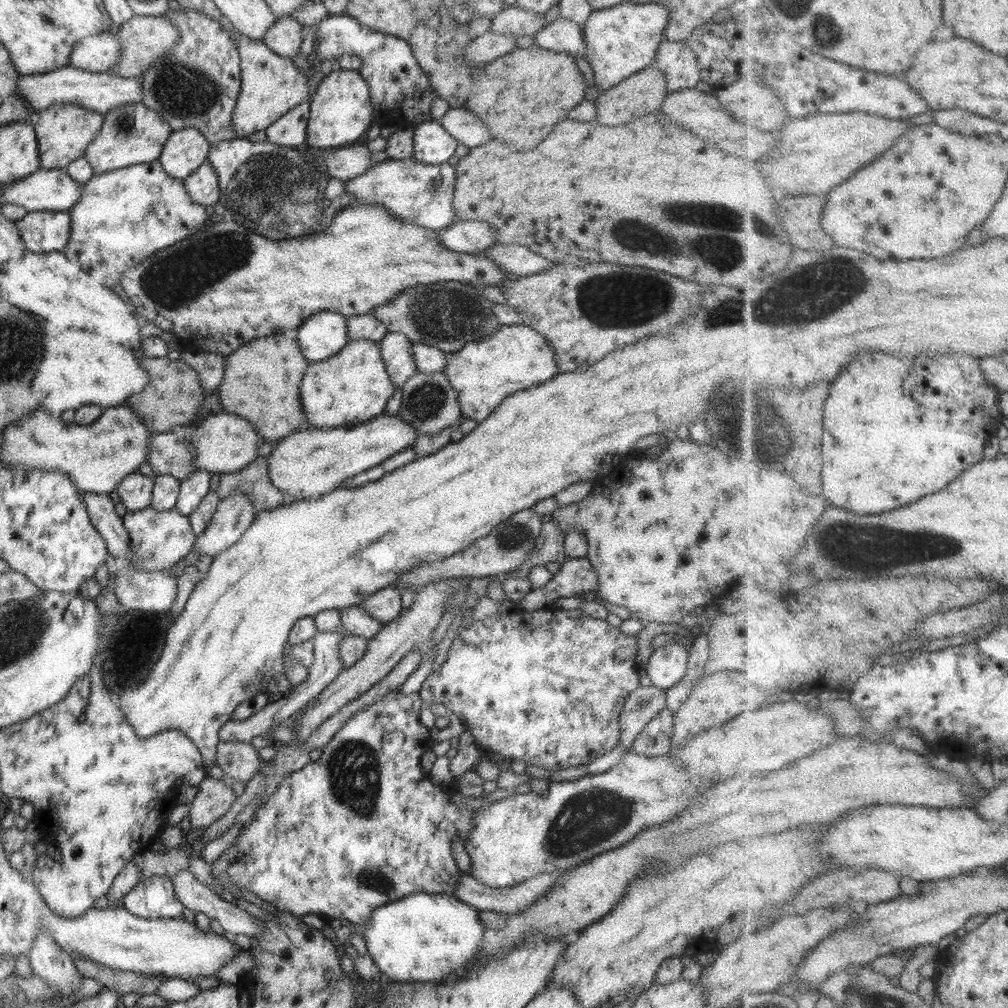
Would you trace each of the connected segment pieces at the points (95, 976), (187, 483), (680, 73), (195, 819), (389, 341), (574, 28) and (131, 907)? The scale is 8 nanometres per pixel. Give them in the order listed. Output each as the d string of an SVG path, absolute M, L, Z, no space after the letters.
M72 953L71 958L83 978L86 977L98 981L108 990L117 992L120 995L128 994L131 992L137 992L143 995L157 994L157 990L161 987L162 982L166 982L166 978L164 979L164 981L162 981L158 980L158 978L154 976L142 975L134 972L126 972L124 970L106 969L106 967L96 965L89 959L82 957L82 955L78 955L78 953Z
M197 471L184 478L180 484L178 501L174 509L183 516L192 514L210 493L210 480L211 474L206 471Z
M664 41L658 46L652 67L663 72L669 92L683 88L695 88L701 80L701 70L697 64L697 56L684 41Z
M206 776L196 780L198 790L190 803L190 822L195 833L201 832L224 816L237 796L226 781Z
M389 332L378 343L388 376L395 388L401 389L404 383L417 373L411 353L413 341L405 334Z
M564 17L555 19L534 35L534 45L551 52L564 52L582 57L586 42L581 26Z
M153 876L128 891L120 901L130 914L148 920L183 918L182 903L178 902L170 876Z

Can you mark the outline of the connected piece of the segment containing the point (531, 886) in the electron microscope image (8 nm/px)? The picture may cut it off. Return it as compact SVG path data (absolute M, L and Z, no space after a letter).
M569 869L544 872L518 886L503 889L483 885L469 873L462 873L451 895L460 902L474 906L476 910L494 910L506 915L518 914L536 902L539 896L550 891L557 878L563 877L566 871Z

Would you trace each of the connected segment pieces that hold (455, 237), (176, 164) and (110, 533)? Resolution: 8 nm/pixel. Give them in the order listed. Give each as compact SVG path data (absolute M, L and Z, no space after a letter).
M456 220L438 231L446 249L456 253L478 254L497 244L497 232L482 220Z
M196 128L172 131L158 162L170 178L183 180L207 160L211 145Z
M84 492L84 503L88 517L90 517L90 521L92 521L92 525L100 534L100 537L104 538L106 541L109 553L117 558L119 562L125 561L126 558L129 560L131 557L132 544L130 542L128 531L126 531L126 527L124 527L122 517L115 511L115 505L111 498L108 495Z

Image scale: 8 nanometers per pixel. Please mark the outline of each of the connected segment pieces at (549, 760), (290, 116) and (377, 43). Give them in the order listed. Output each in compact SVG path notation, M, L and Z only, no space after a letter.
M508 609L503 613L484 616L483 620L475 621L462 629L452 641L444 663L430 673L424 680L419 695L426 703L443 704L451 713L457 714L465 728L470 731L475 744L483 750L489 750L502 758L524 760L528 766L539 766L550 771L562 770L569 766L589 765L595 758L612 752L619 744L620 713L628 695L636 690L639 683L639 668L636 665L638 652L637 636L623 633L619 627L613 627L606 620L592 618L590 614L578 610L552 610L539 609L536 611L513 612Z
M306 97L299 105L264 129L268 141L290 147L298 147L306 143L309 98Z
M330 15L328 16L328 18L324 18L324 20L322 20L316 25L316 30L314 34L316 34L316 44L313 56L320 58L321 61L328 59L335 60L336 58L345 55L354 55L362 59L362 66L360 68L360 72L365 75L369 86L370 100L372 103L372 107L375 111L373 115L374 124L378 124L381 127L389 127L391 129L395 129L396 127L405 128L406 126L410 126L411 124L414 124L415 120L418 120L419 123L424 123L426 121L425 115L430 114L430 106L432 106L432 99L435 99L438 96L436 94L436 91L431 87L427 73L422 70L422 67L418 64L416 58L414 58L411 47L402 38L397 38L396 36L391 36L390 34L384 34L376 32L375 30L370 30L367 26L362 26L356 21L356 19L347 15Z

